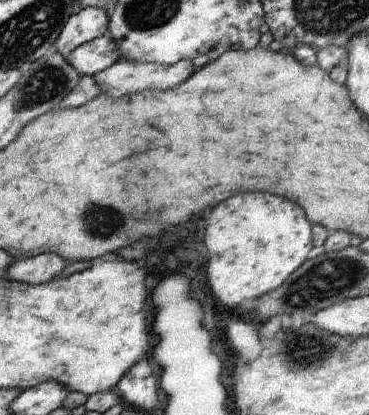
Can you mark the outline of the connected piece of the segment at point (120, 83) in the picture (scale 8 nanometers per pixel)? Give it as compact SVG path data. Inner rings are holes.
M124 60L115 61L111 66L95 73L92 77L101 92L111 98L157 88L169 90L185 82L193 74L190 60L180 60L171 66L155 63L133 64Z

